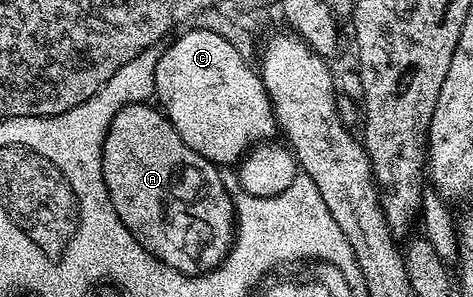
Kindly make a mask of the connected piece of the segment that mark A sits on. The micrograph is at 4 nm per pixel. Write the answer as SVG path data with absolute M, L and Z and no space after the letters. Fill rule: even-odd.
M151 103L128 104L112 119L112 124L108 127L108 133L104 139L104 149L102 150L102 174L106 182L106 190L108 191L110 202L114 206L120 221L131 230L132 235L136 237L138 243L151 256L158 258L166 266L170 266L174 270L185 274L213 272L224 263L224 259L234 248L234 241L236 239L235 207L232 205L230 194L227 193L219 178L219 172L220 168L217 165L211 164L206 158L202 158L202 154L198 154L190 146L186 146L186 142L182 142L182 138L177 134L172 123L168 121L167 116L164 115L159 107L153 106Z

